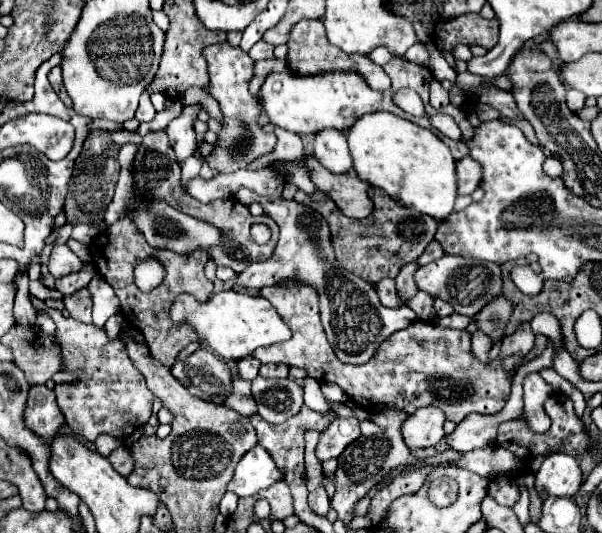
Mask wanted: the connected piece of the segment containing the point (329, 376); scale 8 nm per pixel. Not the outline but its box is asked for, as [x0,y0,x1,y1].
[252,285,524,423]

